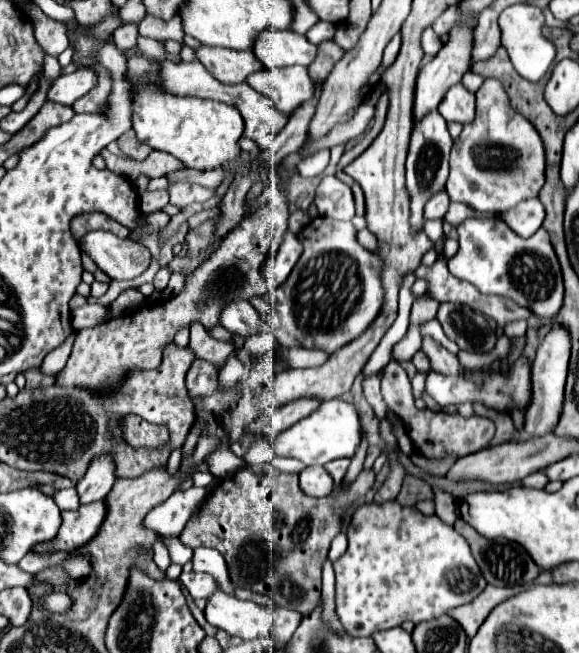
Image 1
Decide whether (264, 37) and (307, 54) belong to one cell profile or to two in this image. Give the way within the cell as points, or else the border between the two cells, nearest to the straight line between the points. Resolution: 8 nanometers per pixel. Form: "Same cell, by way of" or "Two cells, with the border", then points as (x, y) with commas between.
Same cell, by way of (295, 56)

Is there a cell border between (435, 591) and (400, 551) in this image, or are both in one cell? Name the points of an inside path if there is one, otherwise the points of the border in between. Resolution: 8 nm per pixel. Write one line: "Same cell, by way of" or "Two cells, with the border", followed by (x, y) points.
Same cell, by way of (430, 572)

